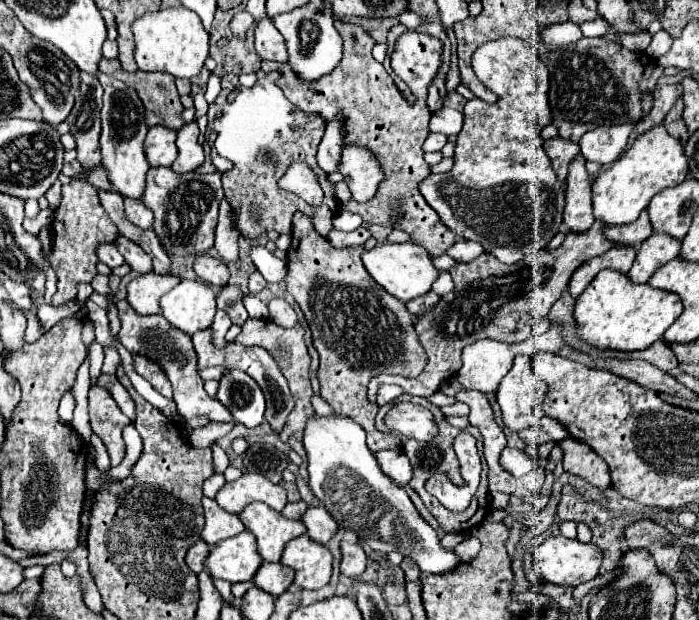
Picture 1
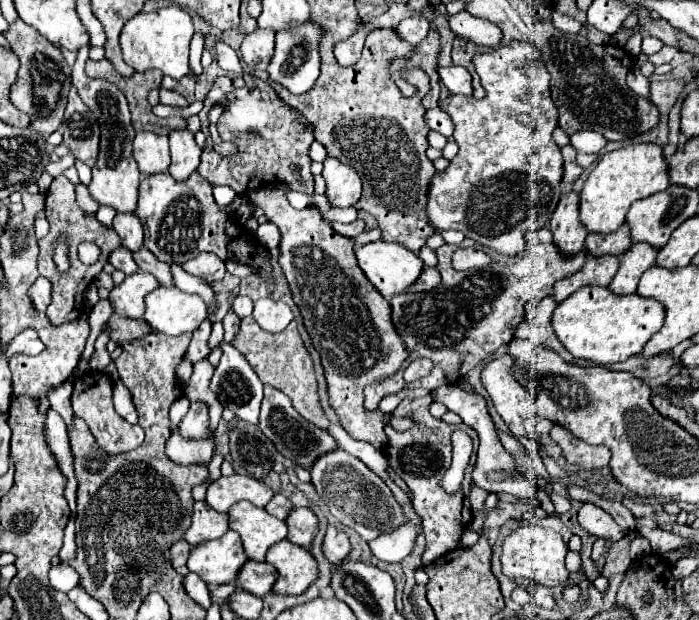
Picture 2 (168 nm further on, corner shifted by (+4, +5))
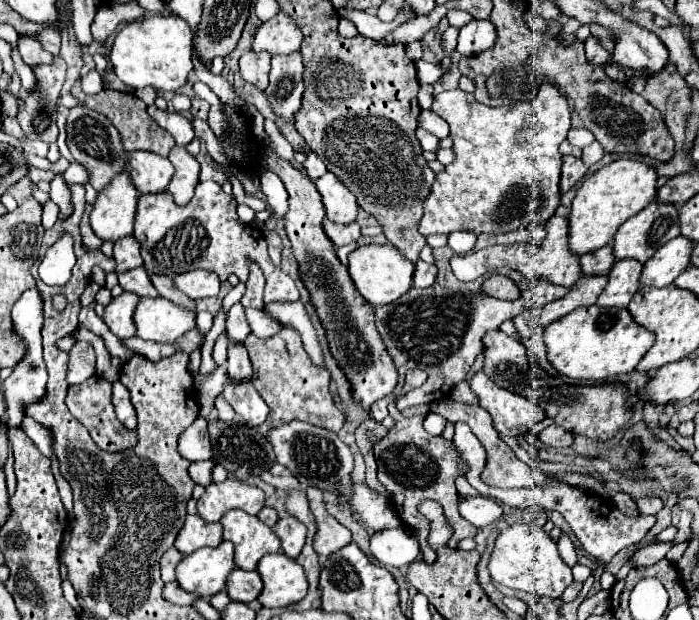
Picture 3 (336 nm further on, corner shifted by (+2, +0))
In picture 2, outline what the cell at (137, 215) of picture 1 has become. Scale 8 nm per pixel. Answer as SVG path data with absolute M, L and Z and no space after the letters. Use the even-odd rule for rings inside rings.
M121 212L113 220L115 232L121 236L121 244L131 252L143 246L143 224L137 220L135 212Z

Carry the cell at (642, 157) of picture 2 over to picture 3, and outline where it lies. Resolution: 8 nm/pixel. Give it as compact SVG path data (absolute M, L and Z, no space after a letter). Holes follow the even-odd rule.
M619 159L613 161L599 171L595 171L591 177L587 177L571 203L569 213L569 249L573 255L581 257L585 253L593 253L607 243L611 243L611 237L617 233L619 225L625 223L629 217L645 209L657 193L657 173L653 167L647 167L639 161L631 159Z

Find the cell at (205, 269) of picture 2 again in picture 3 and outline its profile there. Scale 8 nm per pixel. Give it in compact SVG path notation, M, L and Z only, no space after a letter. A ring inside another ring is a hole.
M193 269L189 273L181 273L173 281L175 281L175 287L191 299L213 297L219 293L219 285L221 285L219 277L205 269Z

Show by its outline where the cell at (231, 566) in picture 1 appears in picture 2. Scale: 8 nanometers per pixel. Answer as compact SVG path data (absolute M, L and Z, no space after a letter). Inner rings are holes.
M229 530L217 540L209 540L191 550L187 566L199 574L207 586L219 586L237 582L237 572L247 562L245 550L241 548L241 536Z

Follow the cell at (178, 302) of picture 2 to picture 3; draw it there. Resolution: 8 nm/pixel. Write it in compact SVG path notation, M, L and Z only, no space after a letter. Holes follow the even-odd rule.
M143 297L135 307L135 337L155 343L173 343L195 327L195 315L163 297Z

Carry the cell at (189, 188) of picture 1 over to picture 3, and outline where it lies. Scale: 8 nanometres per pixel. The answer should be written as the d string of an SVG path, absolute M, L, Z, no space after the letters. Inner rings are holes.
M201 181L195 189L195 197L185 207L175 205L171 193L167 191L157 195L141 195L133 235L141 243L143 267L147 273L175 277L193 269L207 269L217 273L221 283L225 283L231 273L235 273L241 281L247 281L249 261L257 261L267 279L265 303L299 299L293 279L273 265L261 229L241 223L235 209L235 197L225 195L221 185L215 181Z

